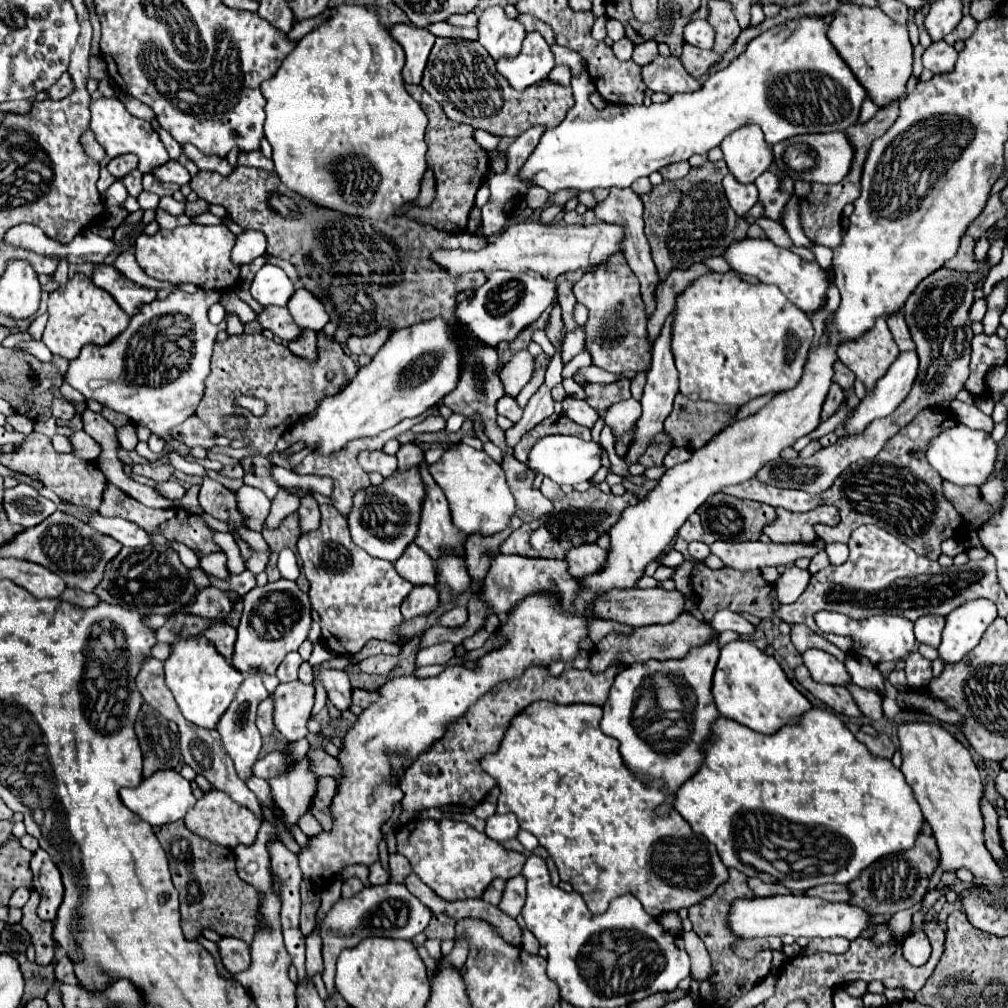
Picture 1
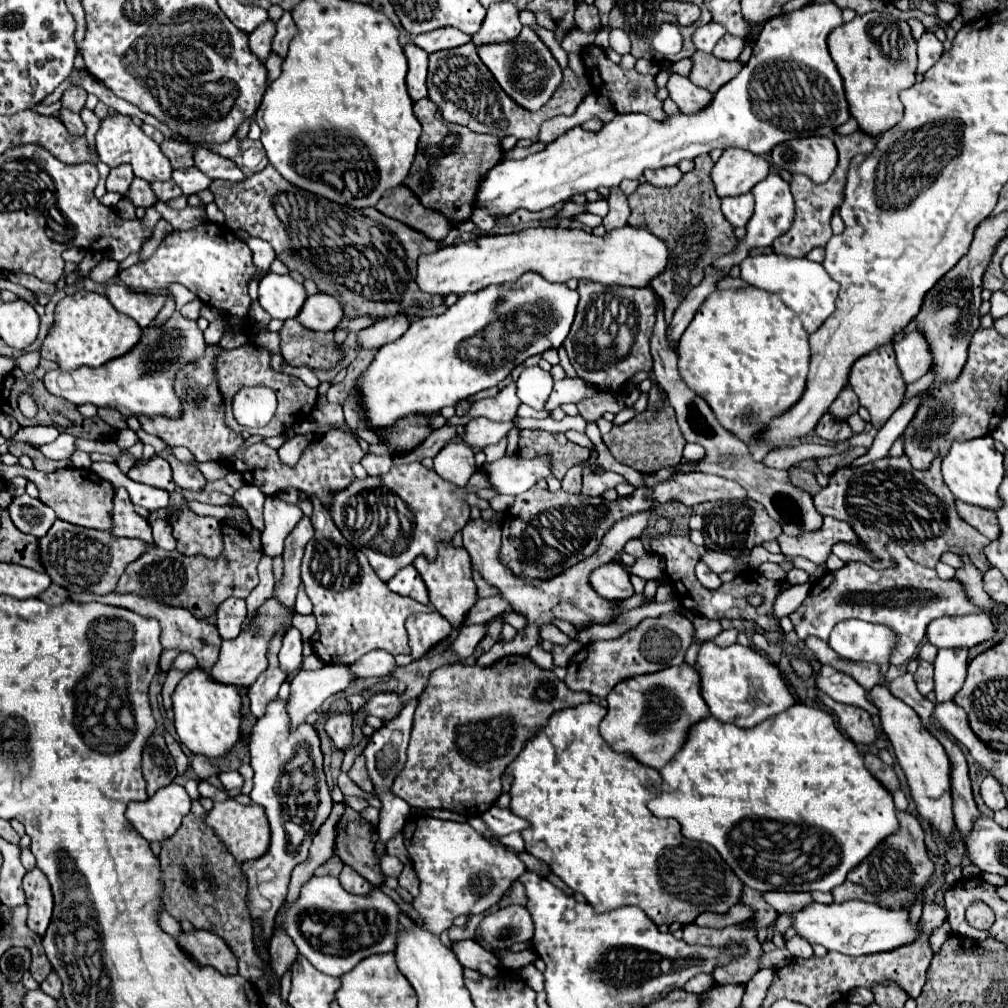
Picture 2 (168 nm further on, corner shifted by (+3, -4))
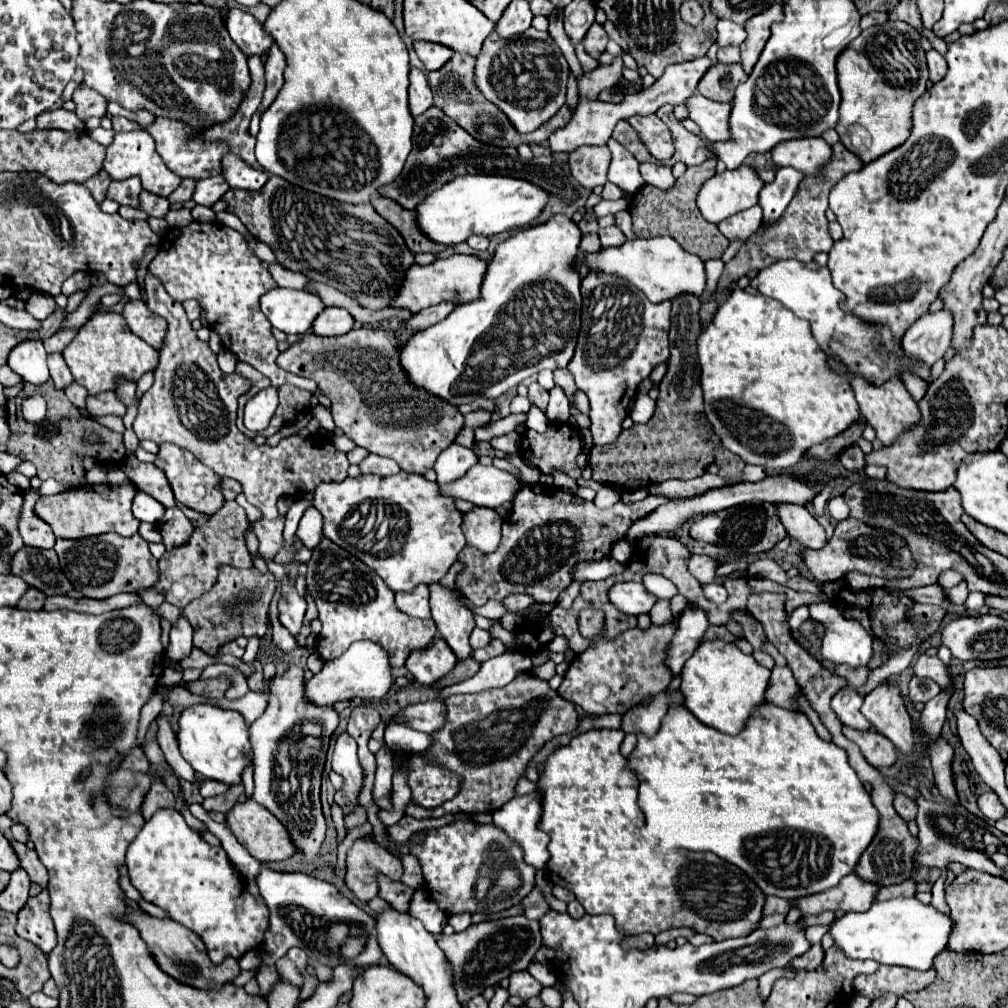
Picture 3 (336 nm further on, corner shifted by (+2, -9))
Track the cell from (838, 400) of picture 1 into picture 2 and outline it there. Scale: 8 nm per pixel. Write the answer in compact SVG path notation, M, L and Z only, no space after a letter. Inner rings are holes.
M826 411L816 425L816 435L826 441L844 441L844 439L850 439L854 433L846 421L836 419L832 417L830 411Z

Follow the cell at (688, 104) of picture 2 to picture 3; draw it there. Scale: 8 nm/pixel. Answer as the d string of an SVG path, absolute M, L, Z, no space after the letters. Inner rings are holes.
M695 94L687 102L689 108L689 118L695 120L701 128L701 136L711 140L711 142L725 142L731 138L731 128L729 128L729 114L731 114L731 102L721 104L707 100L701 94Z

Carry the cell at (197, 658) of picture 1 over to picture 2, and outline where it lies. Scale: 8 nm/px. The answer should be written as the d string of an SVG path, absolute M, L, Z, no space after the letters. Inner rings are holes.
M200 667L184 673L172 693L174 727L180 743L192 751L210 759L224 757L240 739L240 695L236 685L224 685L214 681L210 673Z

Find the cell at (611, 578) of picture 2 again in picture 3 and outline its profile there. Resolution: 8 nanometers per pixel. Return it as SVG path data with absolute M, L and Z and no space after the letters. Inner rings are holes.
M621 582L613 586L613 590L609 590L609 598L621 612L631 616L649 614L657 602L657 596L649 594L639 582Z

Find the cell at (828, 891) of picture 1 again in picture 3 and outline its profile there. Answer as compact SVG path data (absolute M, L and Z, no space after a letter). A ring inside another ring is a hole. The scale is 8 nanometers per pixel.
M905 880L903 884L883 888L883 890L877 894L877 900L889 900L889 898L895 898L895 896L915 896L915 892L917 892L915 880Z

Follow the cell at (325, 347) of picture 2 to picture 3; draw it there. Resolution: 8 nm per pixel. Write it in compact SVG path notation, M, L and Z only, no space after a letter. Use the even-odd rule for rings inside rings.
M359 328L335 338L305 336L299 344L279 354L277 364L319 384L319 390L331 400L337 428L357 446L393 458L405 472L425 474L433 468L441 450L457 438L463 428L463 414L447 400L413 386L401 368L399 352L397 332Z

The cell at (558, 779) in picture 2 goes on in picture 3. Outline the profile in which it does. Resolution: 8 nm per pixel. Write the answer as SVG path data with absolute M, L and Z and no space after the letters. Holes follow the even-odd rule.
M605 728L603 730L591 730L591 732L575 736L567 746L555 750L547 758L545 772L541 774L537 786L543 792L543 818L539 822L539 828L543 832L547 832L549 838L551 838L551 842L547 846L549 854L551 854L551 860L547 864L549 880L553 884L557 884L557 886L563 886L563 888L571 890L575 894L575 898L581 902L581 906L585 908L587 914L611 914L615 918L617 930L621 934L627 934L627 936L635 936L635 934L641 934L641 932L659 934L663 930L671 930L671 928L691 928L691 930L695 930L699 934L707 934L707 936L711 936L711 938L715 938L719 942L719 940L741 938L741 936L751 934L753 928L759 928L759 922L761 922L761 916L763 916L763 906L765 906L765 894L761 892L761 888L741 868L725 862L723 858L717 858L717 854L713 854L713 852L685 852L683 850L683 852L677 852L677 854L641 854L637 850L639 840L641 840L639 828L643 826L645 818L641 814L641 808L637 806L637 788L639 788L637 776L629 768L627 758L619 752L623 738L625 738L625 734L621 730L605 730Z

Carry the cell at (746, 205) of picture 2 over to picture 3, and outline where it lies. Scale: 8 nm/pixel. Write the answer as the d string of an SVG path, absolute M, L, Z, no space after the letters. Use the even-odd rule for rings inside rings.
M753 206L745 212L737 212L737 214L729 216L725 222L719 224L719 230L729 242L747 240L751 234L755 234L759 230L761 222L763 222L761 206Z

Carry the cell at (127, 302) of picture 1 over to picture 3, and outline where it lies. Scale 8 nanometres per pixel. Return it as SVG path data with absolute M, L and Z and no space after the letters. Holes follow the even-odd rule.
M141 300L127 302L123 308L123 316L125 316L129 328L133 330L133 334L143 338L155 350L163 348L165 334L167 334L167 322L165 322L165 318L153 314L145 306L145 302L141 302Z

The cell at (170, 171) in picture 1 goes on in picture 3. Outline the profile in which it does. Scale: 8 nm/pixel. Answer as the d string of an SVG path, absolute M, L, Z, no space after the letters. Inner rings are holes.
M213 176L213 178L205 178L205 180L199 180L197 182L197 190L193 194L193 200L201 206L207 206L211 208L217 200L223 198L225 190L229 190L231 186L225 182L223 176Z

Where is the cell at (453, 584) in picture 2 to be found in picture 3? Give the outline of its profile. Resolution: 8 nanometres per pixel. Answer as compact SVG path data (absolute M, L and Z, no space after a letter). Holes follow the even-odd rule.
M433 584L429 590L433 620L441 638L455 652L457 660L465 660L473 652L469 644L471 630L475 628L473 612L459 602L459 594L455 590L447 590L441 584Z

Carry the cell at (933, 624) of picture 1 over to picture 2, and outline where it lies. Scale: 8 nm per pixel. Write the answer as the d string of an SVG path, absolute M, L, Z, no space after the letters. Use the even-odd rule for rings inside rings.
M982 615L938 617L926 627L926 641L934 647L974 647L994 633L992 619Z

